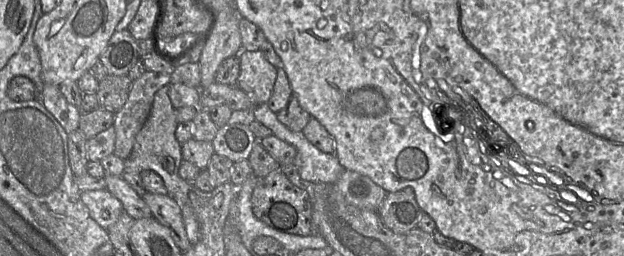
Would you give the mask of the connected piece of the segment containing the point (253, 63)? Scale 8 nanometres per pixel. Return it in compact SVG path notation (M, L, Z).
M242 50L239 55L240 73L236 86L251 100L253 106L267 103L277 78L274 67L261 50Z

